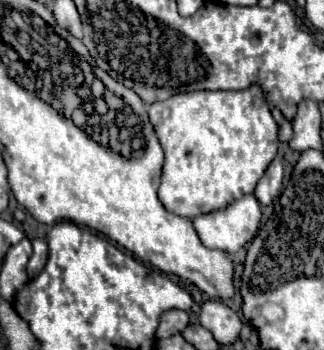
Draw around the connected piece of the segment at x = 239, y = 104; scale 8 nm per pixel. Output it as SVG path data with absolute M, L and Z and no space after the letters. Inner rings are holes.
M250 86L242 92L202 90L176 94L164 102L154 102L148 108L148 114L166 156L158 196L170 212L182 218L192 220L196 216L202 216L204 212L226 208L240 196L252 194L260 176L264 176L264 168L268 168L278 152L278 124L274 122L266 104L266 96L258 86Z

